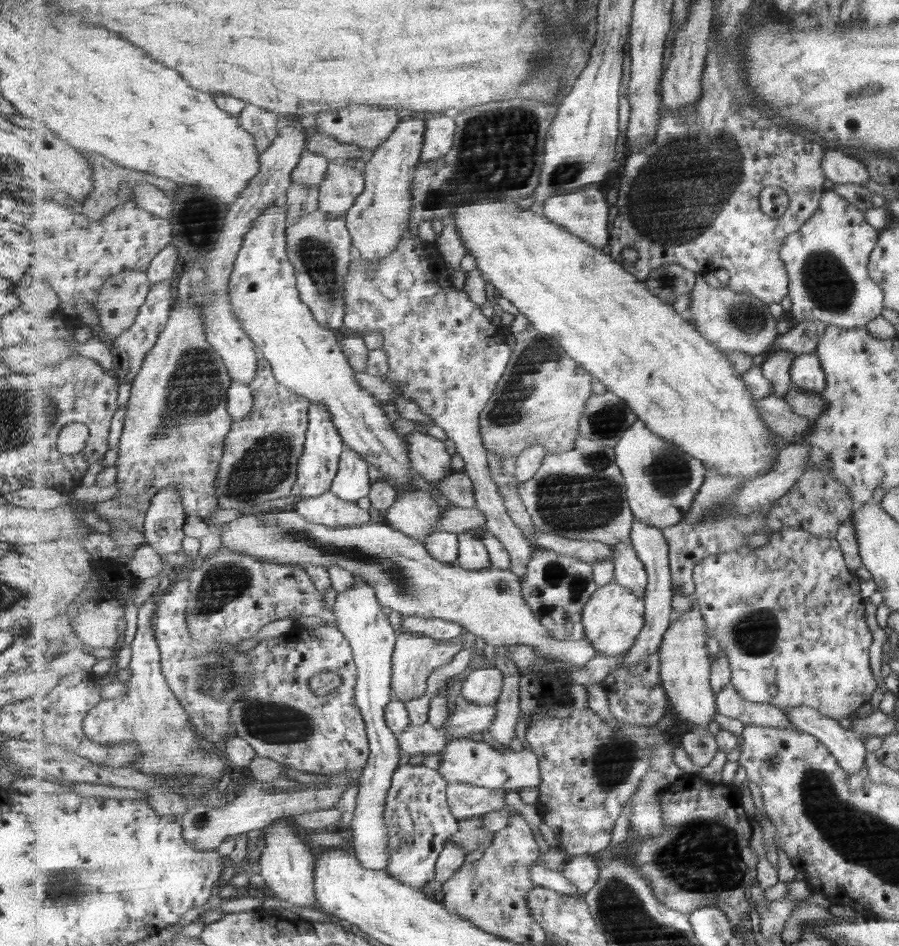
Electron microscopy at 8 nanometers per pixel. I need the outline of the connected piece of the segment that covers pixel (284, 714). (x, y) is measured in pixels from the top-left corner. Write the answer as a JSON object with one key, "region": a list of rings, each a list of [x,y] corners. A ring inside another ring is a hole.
{"region":[[[323,623],[314,629],[293,630],[279,636],[278,643],[268,651],[265,651],[264,642],[258,643],[251,650],[251,655],[255,660],[254,672],[243,678],[243,685],[239,686],[239,693],[235,695],[238,701],[230,710],[229,721],[234,736],[247,740],[257,750],[257,756],[308,773],[329,775],[367,767],[370,741],[356,699],[358,668],[350,642],[341,629]],[[335,670],[341,671],[345,684],[329,693],[329,696],[317,696],[310,687],[310,680],[321,672]]]}

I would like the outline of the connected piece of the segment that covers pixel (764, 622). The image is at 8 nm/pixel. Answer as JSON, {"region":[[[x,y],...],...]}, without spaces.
{"region":[[[789,526],[771,531],[769,543],[747,555],[727,552],[711,555],[694,568],[693,595],[697,598],[696,604],[708,625],[707,633],[718,640],[728,654],[732,668],[731,683],[741,696],[783,710],[798,706],[813,707],[837,721],[853,718],[855,710],[869,703],[877,690],[869,664],[873,634],[865,620],[866,598],[859,596],[859,590],[855,588],[851,600],[843,594],[843,590],[851,590],[849,584],[837,584],[837,580],[847,572],[849,568],[836,539],[823,539],[812,532]]]}

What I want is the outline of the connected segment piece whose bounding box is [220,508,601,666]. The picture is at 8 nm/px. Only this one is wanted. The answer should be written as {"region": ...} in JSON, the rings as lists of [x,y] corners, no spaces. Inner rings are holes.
{"region":[[[248,508],[240,513],[239,518],[225,524],[220,538],[222,548],[277,564],[312,564],[327,568],[340,564],[355,577],[363,577],[373,585],[382,606],[398,611],[402,618],[439,617],[455,621],[496,648],[529,645],[577,666],[585,666],[601,654],[587,637],[571,639],[566,643],[553,640],[548,628],[533,614],[525,600],[520,576],[511,570],[489,568],[470,571],[457,563],[441,562],[428,551],[425,540],[407,536],[385,521],[335,529],[309,523],[297,511],[269,509],[251,513]]]}

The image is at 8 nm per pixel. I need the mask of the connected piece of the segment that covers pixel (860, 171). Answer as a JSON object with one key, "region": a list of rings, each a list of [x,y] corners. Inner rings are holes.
{"region":[[[832,149],[824,154],[822,160],[824,173],[835,184],[865,185],[870,178],[868,168],[860,160],[847,156],[847,152]]]}

